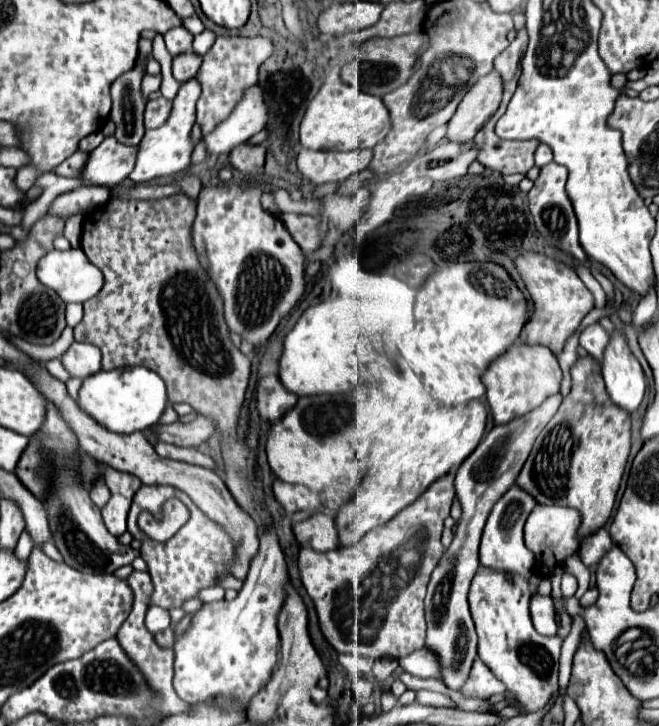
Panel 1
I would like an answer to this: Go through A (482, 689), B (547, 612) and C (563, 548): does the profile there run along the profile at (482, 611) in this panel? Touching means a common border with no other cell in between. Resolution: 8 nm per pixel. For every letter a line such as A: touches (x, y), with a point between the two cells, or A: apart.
A: touches (492, 672)
B: touches (533, 626)
C: apart

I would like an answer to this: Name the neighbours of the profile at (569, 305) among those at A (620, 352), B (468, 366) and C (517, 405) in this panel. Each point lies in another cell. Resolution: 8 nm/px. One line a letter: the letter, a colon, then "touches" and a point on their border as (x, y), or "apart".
A: apart
B: touches (529, 312)
C: touches (539, 344)

